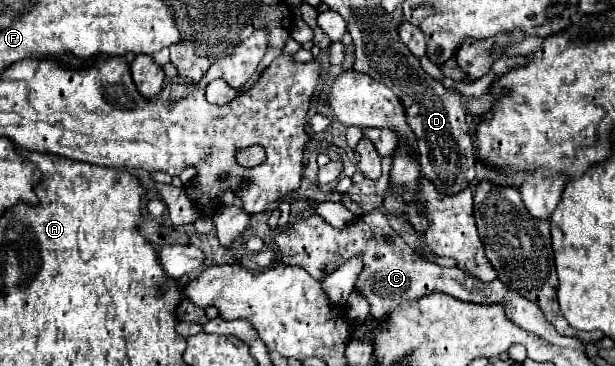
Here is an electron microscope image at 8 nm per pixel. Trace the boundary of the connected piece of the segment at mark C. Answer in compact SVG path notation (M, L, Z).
M377 208L361 214L357 222L351 222L351 226L347 226L343 230L329 226L321 216L309 216L309 218L297 220L293 226L285 228L283 232L279 232L275 236L275 244L277 244L281 264L301 266L319 282L327 274L337 270L349 258L361 258L363 270L357 278L355 290L359 290L361 296L367 298L373 318L383 318L387 312L391 312L405 300L417 300L431 292L443 292L443 294L449 294L463 302L503 304L505 316L509 316L509 320L515 322L519 328L523 328L531 334L537 334L555 346L583 350L583 342L579 338L559 336L557 330L553 328L553 324L549 324L543 318L543 314L535 302L529 302L521 294L509 290L501 280L481 282L479 278L473 278L459 268L443 268L439 264L417 258L413 248L409 248L403 242L403 238L391 228L387 216Z

